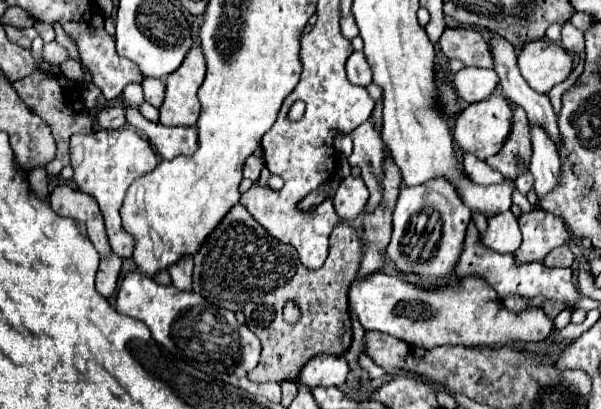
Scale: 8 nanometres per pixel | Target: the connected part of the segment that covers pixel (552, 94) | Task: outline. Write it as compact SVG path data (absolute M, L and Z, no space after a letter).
M581 52L579 54L579 63L572 71L571 75L564 82L555 85L555 87L553 87L553 89L551 89L548 94L550 102L554 107L553 109L557 117L559 116L559 111L562 107L562 95L563 93L565 93L565 91L570 89L576 83L579 75L581 75L581 73L583 72L585 57L585 52Z

